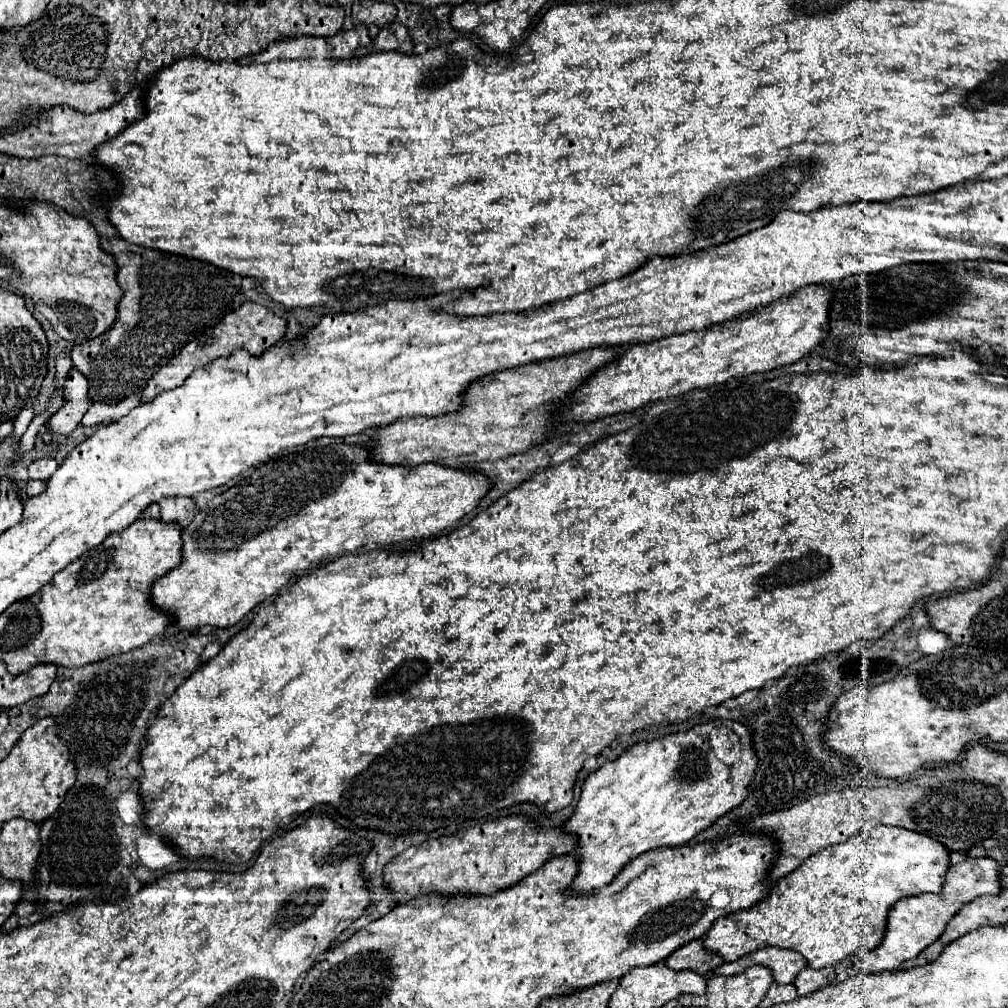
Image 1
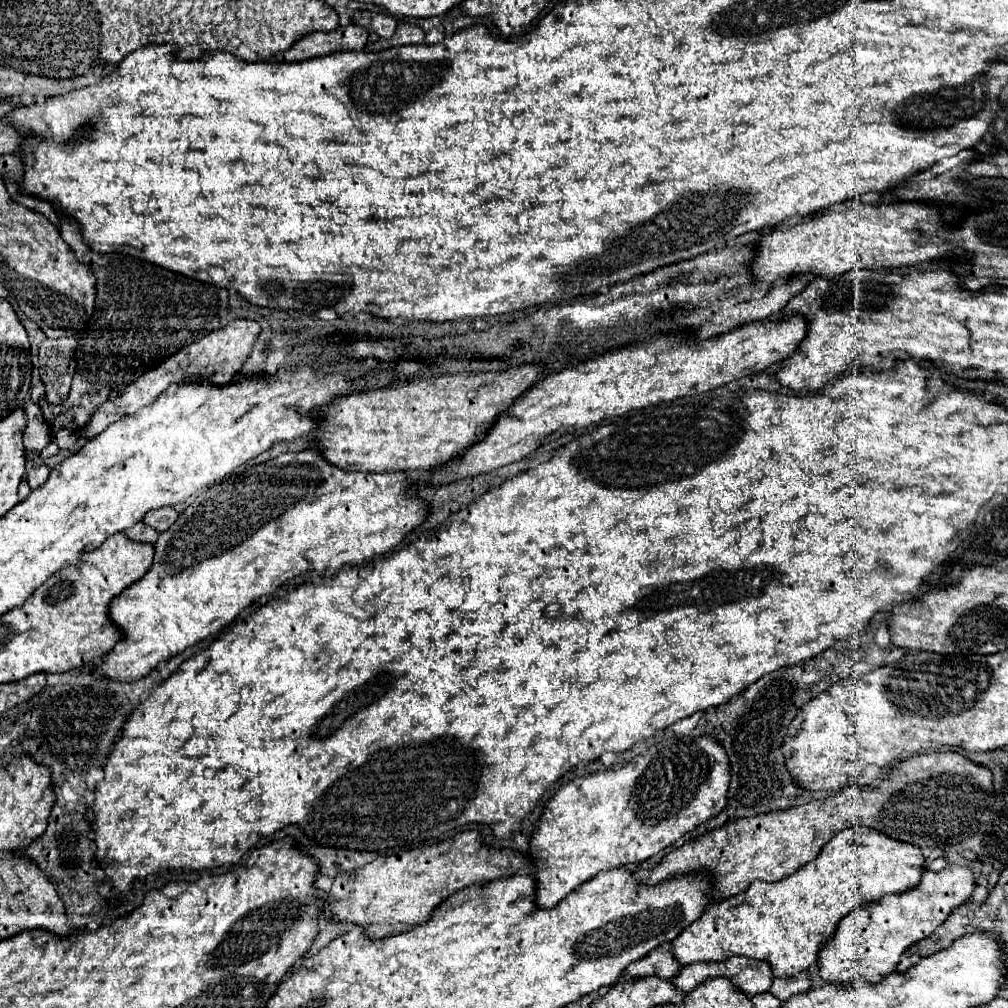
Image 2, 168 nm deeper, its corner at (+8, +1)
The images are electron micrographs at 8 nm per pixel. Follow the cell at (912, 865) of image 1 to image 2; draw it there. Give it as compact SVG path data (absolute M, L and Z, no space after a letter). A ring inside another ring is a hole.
M865 826L841 830L821 848L815 860L795 874L773 884L753 882L743 894L709 906L699 920L671 942L671 952L683 966L671 982L679 992L687 994L705 980L723 976L747 996L767 992L773 978L795 976L815 964L819 946L833 936L843 916L865 904L879 902L885 894L915 888L923 874L923 862L921 850L913 844L891 840Z

